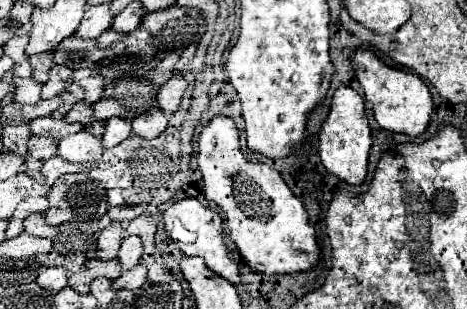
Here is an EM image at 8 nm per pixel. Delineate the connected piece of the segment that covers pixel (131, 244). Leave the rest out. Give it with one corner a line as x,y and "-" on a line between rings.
139,235
125,237
125,239
123,239
123,245
121,245
121,249
119,249
119,255
117,255
117,259
121,261
123,271
133,269
133,267
139,263
141,257
143,257
143,243
141,243
141,237
139,237

